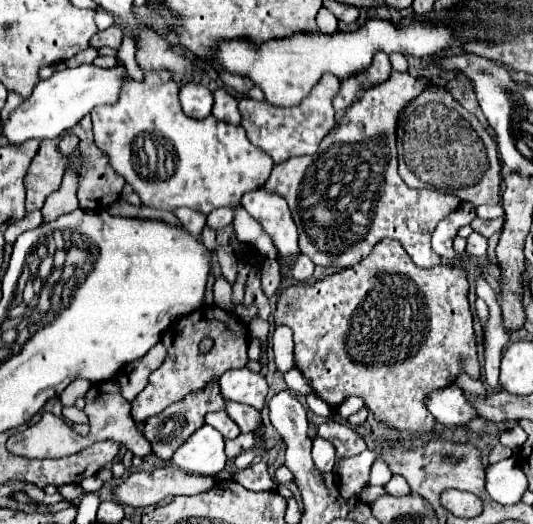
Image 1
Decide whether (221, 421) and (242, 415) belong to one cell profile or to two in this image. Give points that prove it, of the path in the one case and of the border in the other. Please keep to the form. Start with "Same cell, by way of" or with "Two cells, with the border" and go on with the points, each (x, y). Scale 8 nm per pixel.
Two cells, with the border (225, 410), (228, 413), (228, 416), (230, 416), (230, 418), (232, 418), (232, 420), (236, 422), (238, 428), (240, 428), (241, 430), (241, 433)

